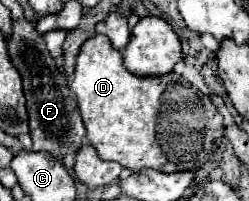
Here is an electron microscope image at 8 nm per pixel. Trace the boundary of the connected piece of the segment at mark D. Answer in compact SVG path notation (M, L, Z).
M97 33L81 45L69 87L77 97L87 141L97 149L101 159L117 161L131 171L139 171L143 167L159 171L195 171L205 161L209 161L209 155L219 147L223 139L223 117L217 113L215 105L203 91L199 91L189 81L183 81L177 73L167 73L161 77L129 73L123 67L121 53L109 43L105 35Z

